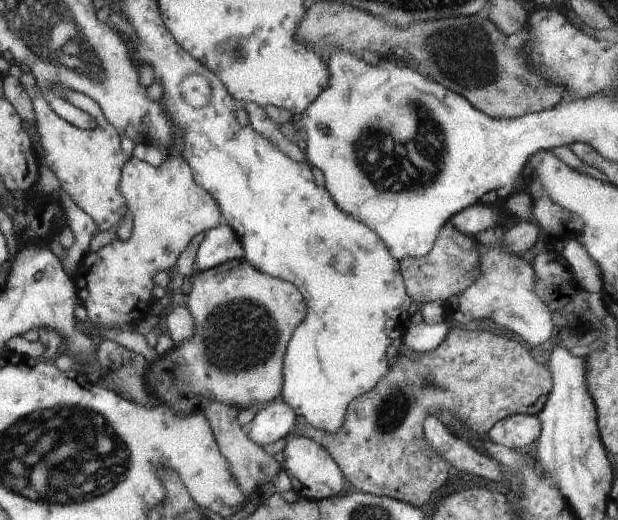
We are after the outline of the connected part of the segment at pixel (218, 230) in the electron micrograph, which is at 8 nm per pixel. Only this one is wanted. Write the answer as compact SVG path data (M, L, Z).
M226 223L208 230L196 254L197 270L207 270L225 262L244 258L243 247Z

